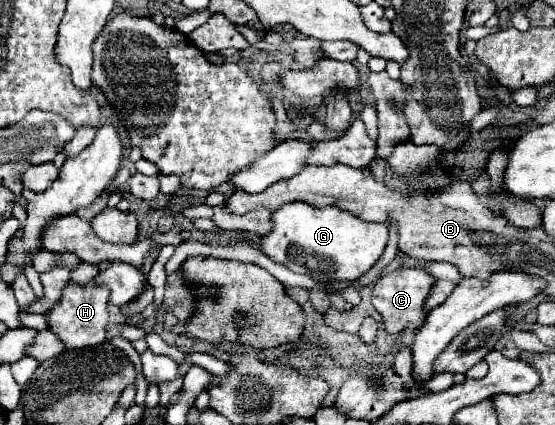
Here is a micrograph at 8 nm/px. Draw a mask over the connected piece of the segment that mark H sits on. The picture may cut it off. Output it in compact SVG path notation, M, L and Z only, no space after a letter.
M95 279L83 285L67 281L63 287L61 299L49 311L49 317L47 317L49 329L59 337L59 341L67 349L85 349L85 347L101 345L105 341L105 329L109 323L107 303L109 303L109 289L103 285L97 285Z

